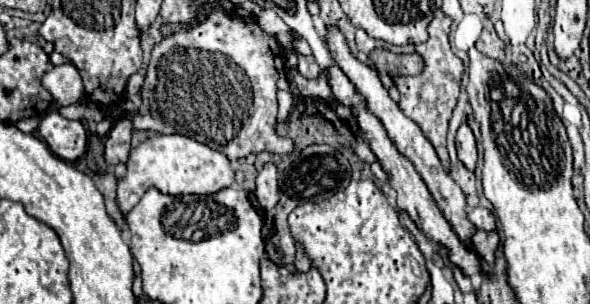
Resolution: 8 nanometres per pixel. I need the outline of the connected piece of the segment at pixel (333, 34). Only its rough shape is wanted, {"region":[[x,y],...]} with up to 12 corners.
{"region":[[327,25],[335,65],[413,163],[463,243],[473,223],[461,187],[433,145],[389,97],[377,71],[357,61]]}

